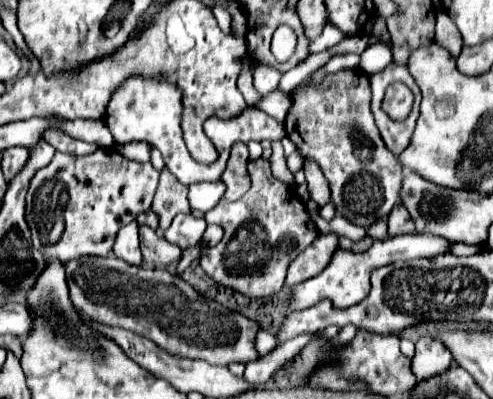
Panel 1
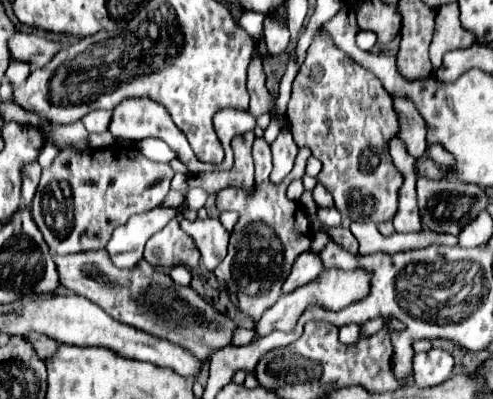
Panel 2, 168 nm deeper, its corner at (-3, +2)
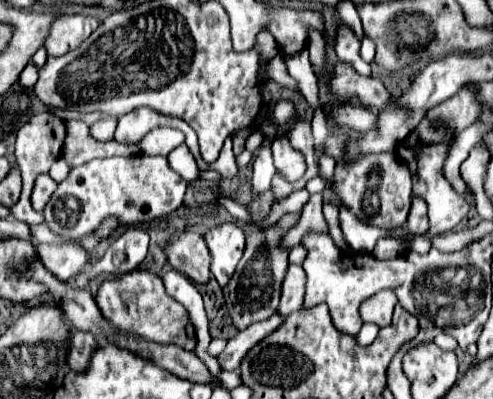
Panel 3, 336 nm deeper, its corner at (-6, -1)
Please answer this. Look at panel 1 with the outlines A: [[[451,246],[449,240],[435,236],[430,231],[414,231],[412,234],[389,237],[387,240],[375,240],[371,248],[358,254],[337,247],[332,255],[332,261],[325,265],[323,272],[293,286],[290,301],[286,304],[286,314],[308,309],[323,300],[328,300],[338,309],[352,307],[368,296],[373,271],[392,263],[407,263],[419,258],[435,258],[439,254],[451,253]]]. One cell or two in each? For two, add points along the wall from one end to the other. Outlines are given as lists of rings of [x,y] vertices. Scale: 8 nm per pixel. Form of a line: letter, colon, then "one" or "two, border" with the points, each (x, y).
A: one

